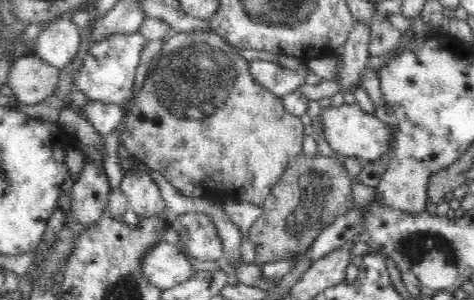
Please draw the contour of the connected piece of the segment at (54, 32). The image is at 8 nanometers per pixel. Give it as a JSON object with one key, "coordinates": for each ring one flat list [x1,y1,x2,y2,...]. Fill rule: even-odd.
{"coordinates":[[68,16,46,23,32,53,58,68,67,67,79,51,81,29]]}

